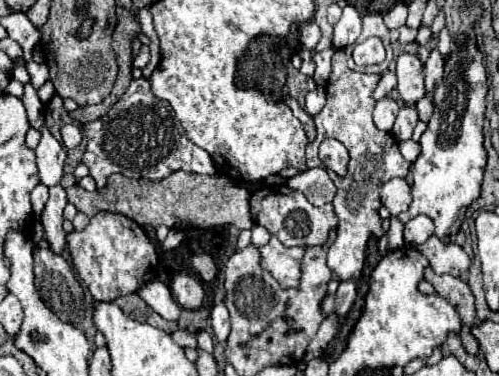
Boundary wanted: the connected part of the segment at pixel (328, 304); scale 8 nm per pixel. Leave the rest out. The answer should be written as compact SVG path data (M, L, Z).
M349 278L349 280L341 282L335 296L325 296L325 300L323 300L323 314L325 312L341 312L341 318L345 318L345 314L349 312L349 308L355 302L355 296L357 296L357 282L355 282L355 278Z

